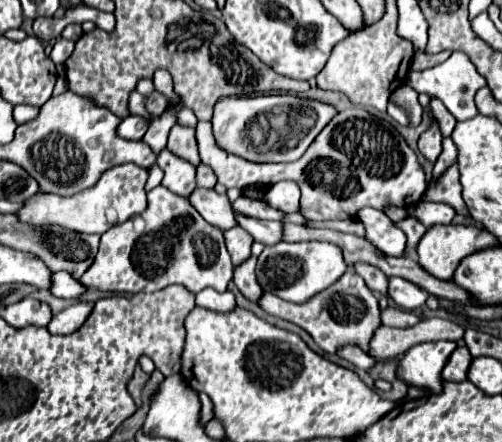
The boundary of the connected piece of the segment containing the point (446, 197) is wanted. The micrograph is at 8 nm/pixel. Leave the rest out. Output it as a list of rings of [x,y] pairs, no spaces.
[[[458,164],[450,166],[444,174],[432,184],[428,183],[428,191],[424,199],[432,202],[442,202],[450,205],[456,213],[468,217],[468,207],[462,201],[462,189],[460,189],[460,173]]]

